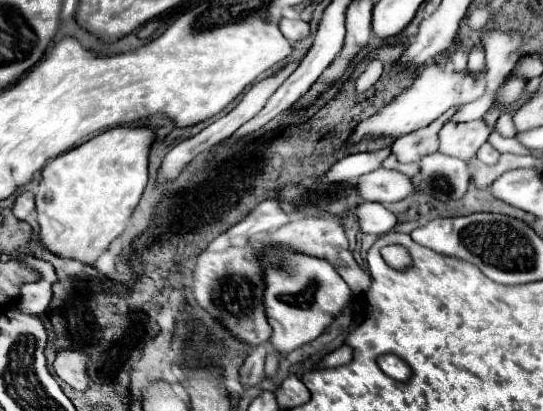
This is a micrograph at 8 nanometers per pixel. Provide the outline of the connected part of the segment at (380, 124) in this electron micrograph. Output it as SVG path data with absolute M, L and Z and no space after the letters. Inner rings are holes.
M428 63L422 67L414 79L414 83L404 89L400 95L396 95L392 101L388 101L380 111L376 111L372 117L360 121L350 135L350 139L344 143L344 147L356 145L364 139L378 139L378 137L404 137L410 135L418 129L424 129L427 125L435 121L450 109L460 111L466 103L472 103L480 99L486 91L486 69L482 73L472 73L472 71L454 71L448 69L446 65L440 63ZM428 107L428 109L424 109ZM428 115L428 119L426 119Z

